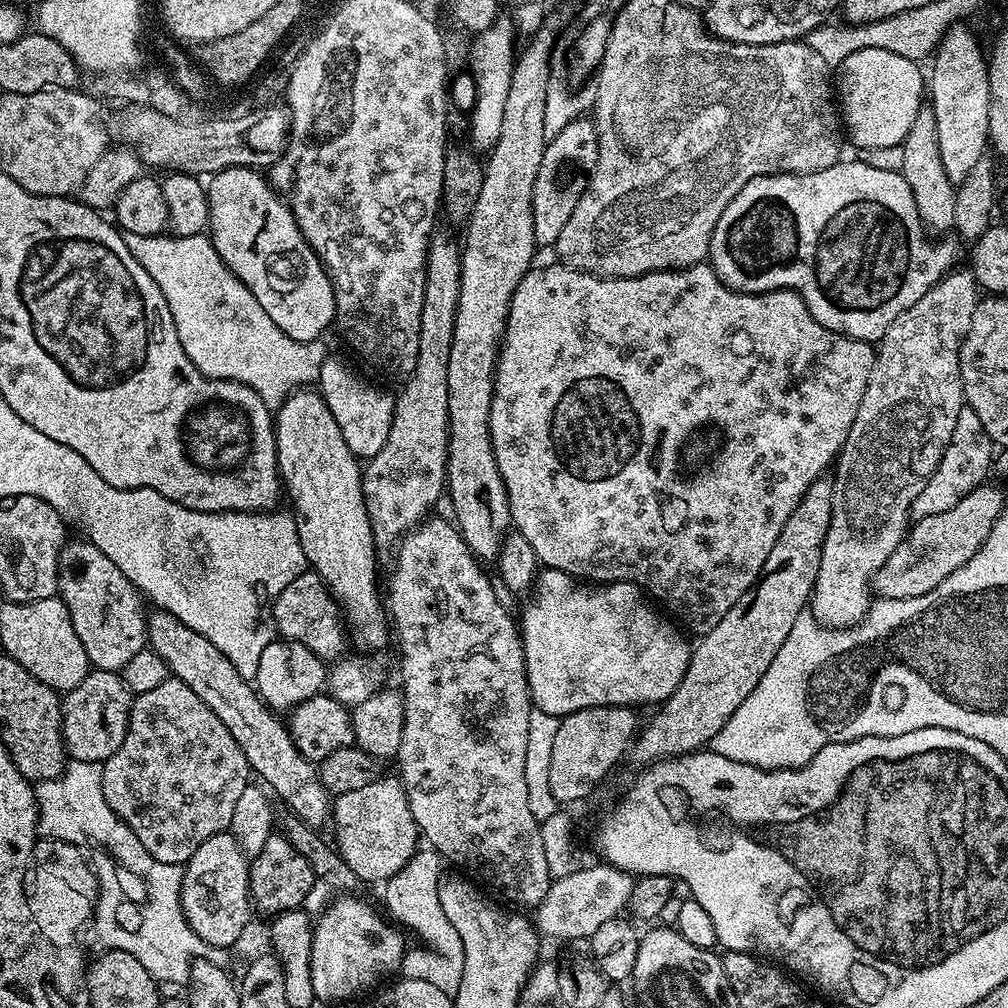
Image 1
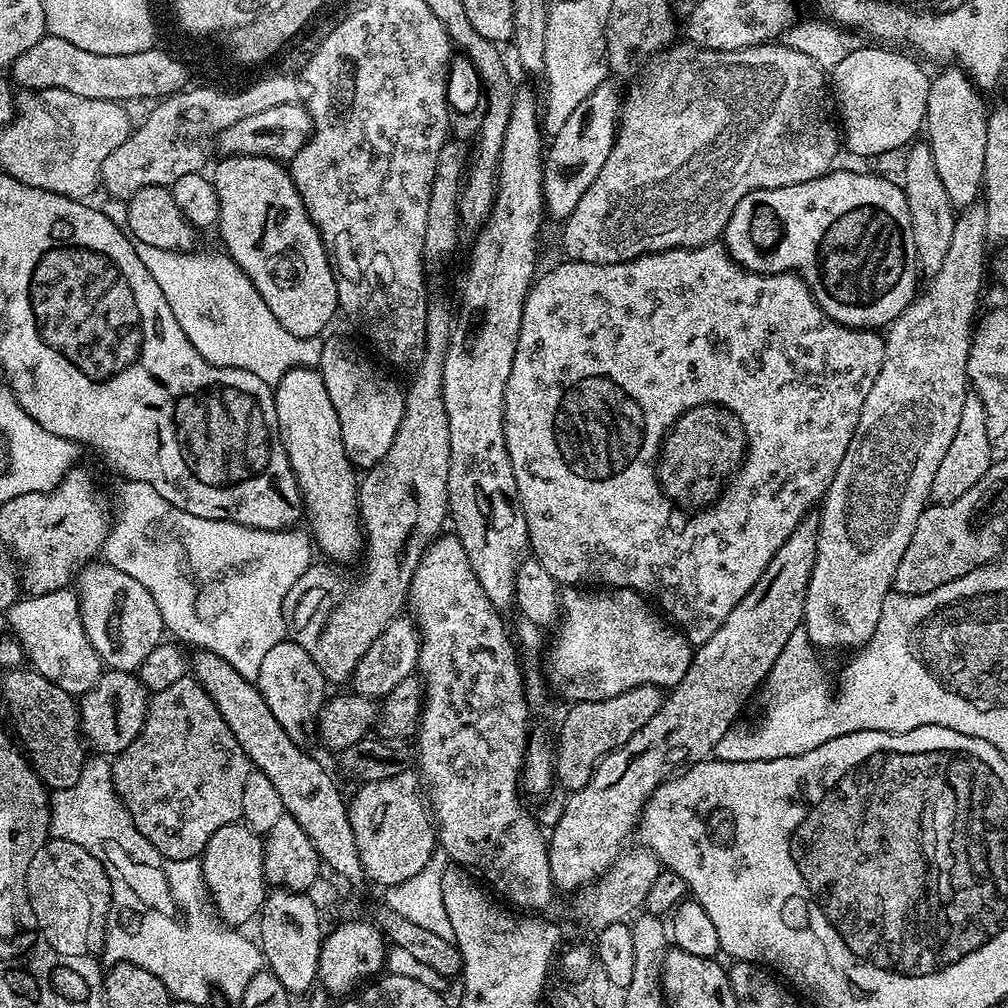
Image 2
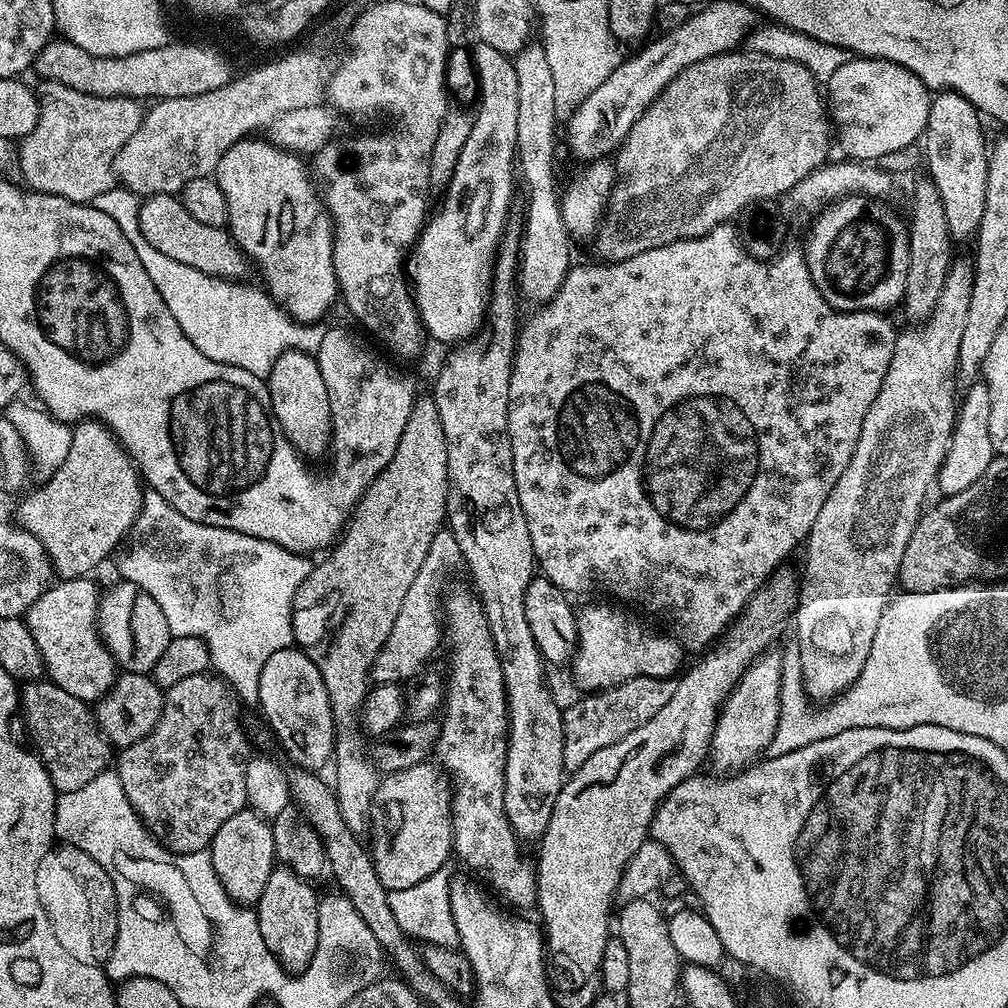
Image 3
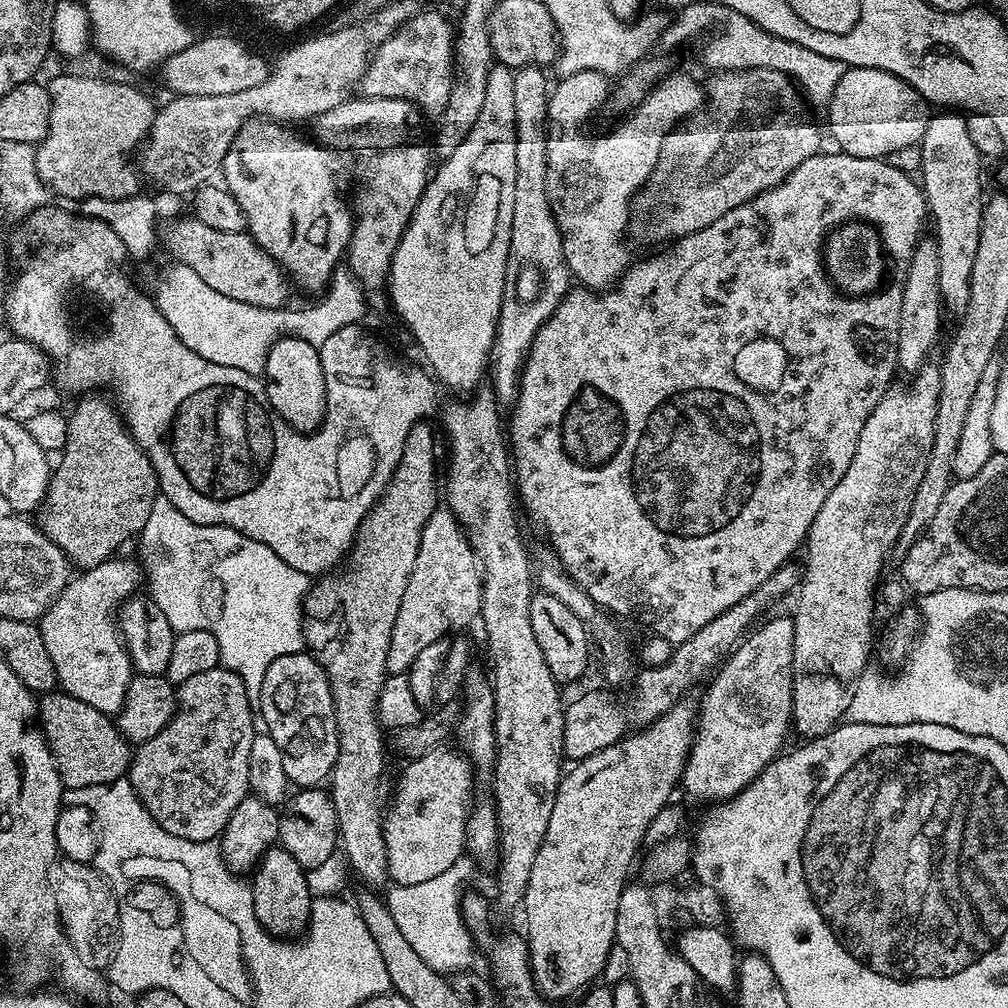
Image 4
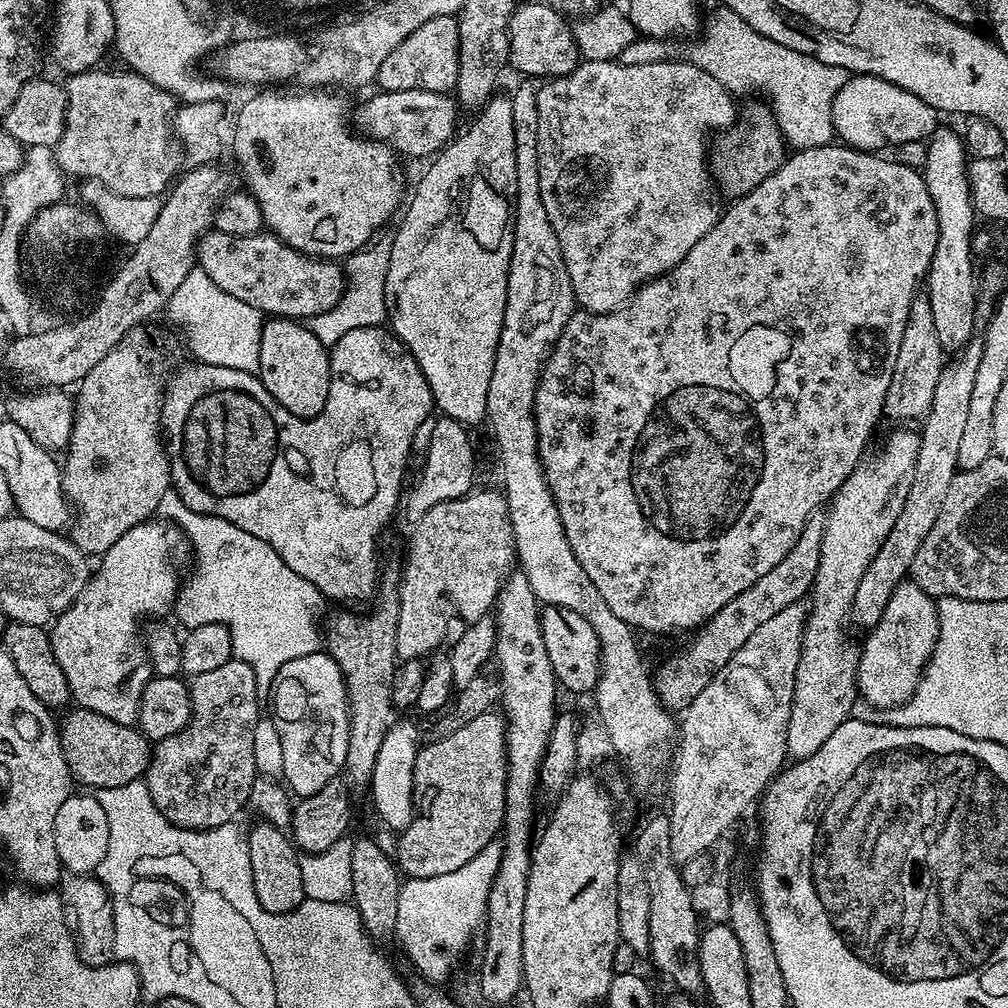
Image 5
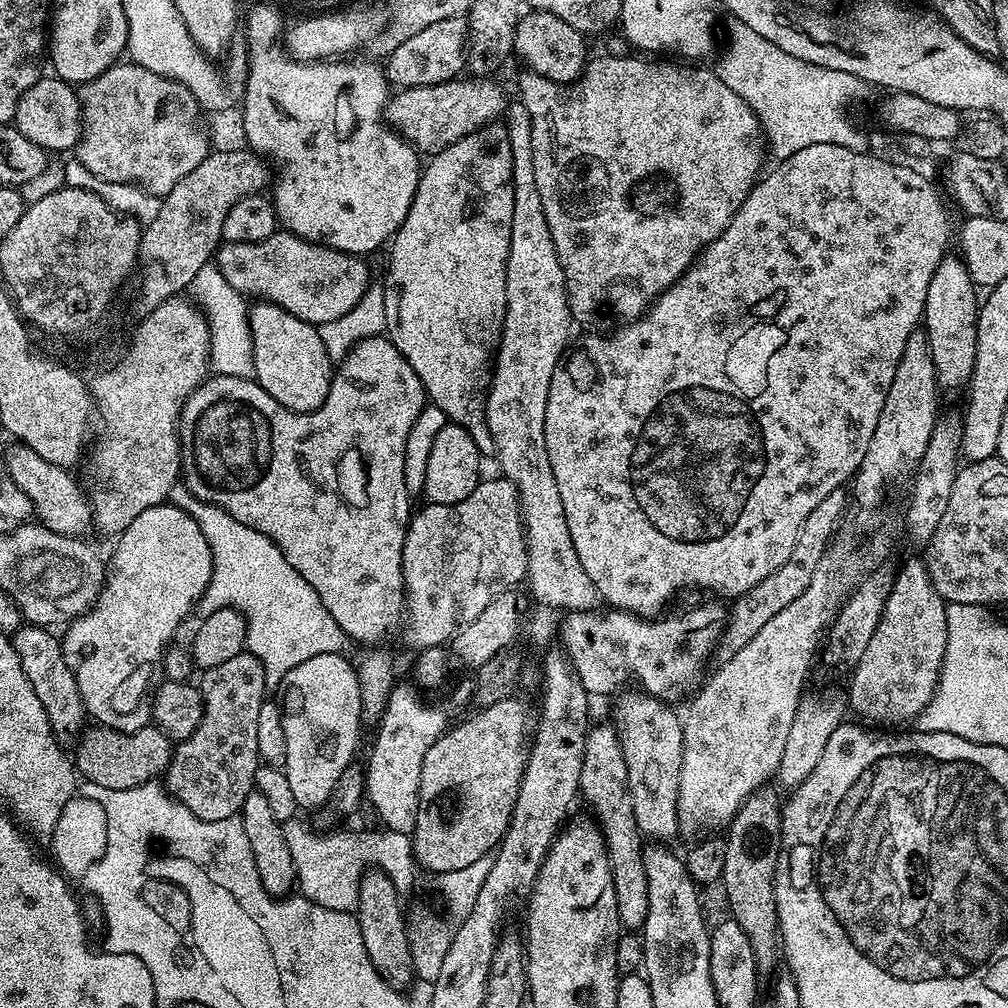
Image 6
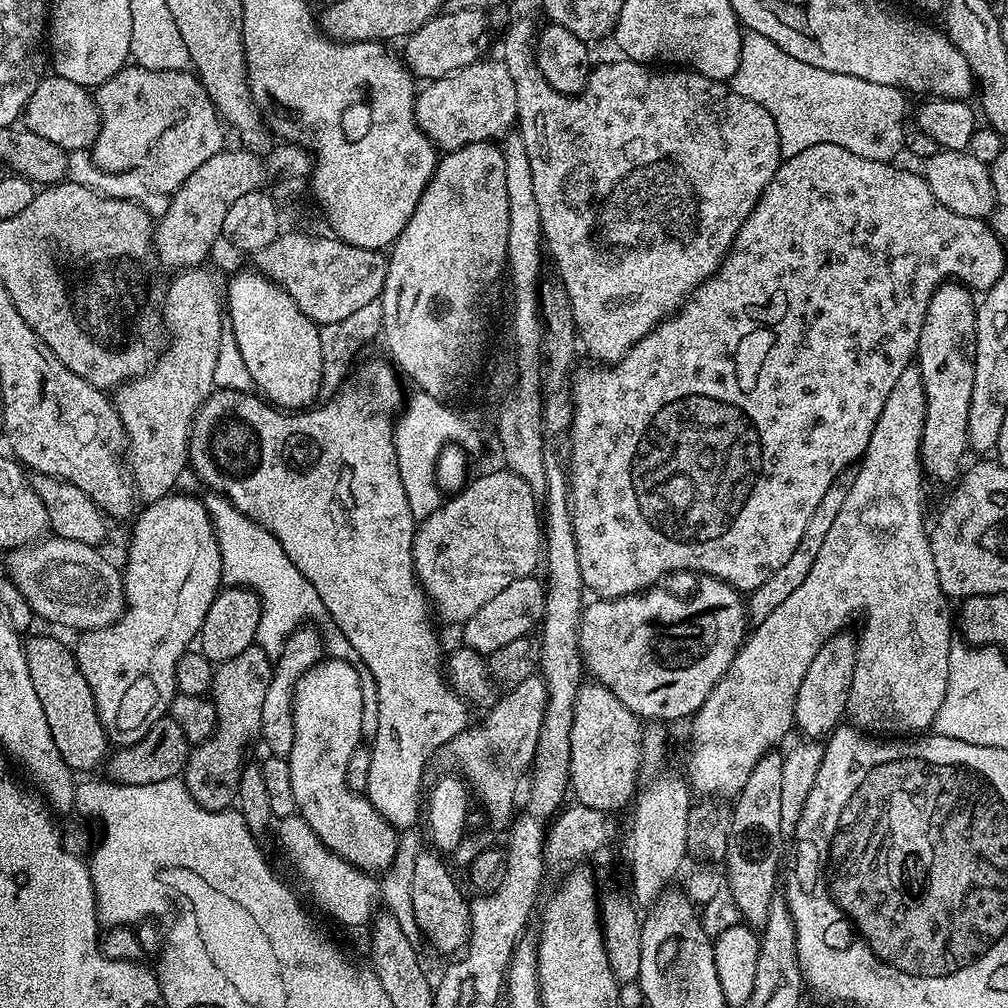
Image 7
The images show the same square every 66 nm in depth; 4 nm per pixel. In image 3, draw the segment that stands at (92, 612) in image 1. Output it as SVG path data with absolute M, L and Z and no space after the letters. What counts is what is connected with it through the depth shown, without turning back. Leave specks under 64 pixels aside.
M123 578L117 579L117 584L112 584L108 589L103 589L100 597L100 605L96 611L96 628L100 631L102 642L110 650L110 654L116 659L117 665L125 672L151 673L152 668L166 654L166 646L170 646L173 635L170 626L166 626L166 617L162 614L162 606L142 590L134 582Z

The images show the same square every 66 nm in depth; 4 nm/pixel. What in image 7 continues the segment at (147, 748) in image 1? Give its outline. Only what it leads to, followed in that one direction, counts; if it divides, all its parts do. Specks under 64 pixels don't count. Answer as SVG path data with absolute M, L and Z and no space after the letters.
M257 643L242 650L242 654L235 658L215 665L210 699L216 707L216 733L189 751L182 773L184 785L200 807L211 812L222 812L233 807L239 794L240 772L246 763L244 751L248 743L252 739L255 741L260 734L262 701L266 698L273 671L273 661Z

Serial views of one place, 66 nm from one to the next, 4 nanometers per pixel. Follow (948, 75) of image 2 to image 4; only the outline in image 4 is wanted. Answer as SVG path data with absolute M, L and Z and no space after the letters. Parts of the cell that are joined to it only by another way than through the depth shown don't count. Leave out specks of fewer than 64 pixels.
M940 110L937 114L929 115L928 125L926 126L926 134L922 134L920 139L920 149L922 150L922 166L918 173L919 183L924 189L924 197L928 199L928 210L930 213L931 223L936 223L936 233L934 239L938 246L938 286L940 287L940 294L944 299L944 307L949 313L956 312L956 314L963 314L966 310L966 304L970 302L970 270L974 270L974 254L978 254L978 234L982 226L982 214L984 213L984 200L980 196L980 152L976 149L976 140L972 137L972 132L968 129L968 124L963 120L965 117L956 110Z

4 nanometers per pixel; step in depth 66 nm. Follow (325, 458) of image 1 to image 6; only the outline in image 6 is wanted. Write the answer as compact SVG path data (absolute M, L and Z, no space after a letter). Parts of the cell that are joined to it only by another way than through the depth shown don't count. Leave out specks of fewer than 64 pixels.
M256 302L248 309L248 325L252 331L252 354L254 356L255 381L261 384L282 406L286 406L291 412L313 412L326 402L326 394L330 390L330 382L334 371L334 362L327 356L326 346L319 337L319 330L315 324L302 322L302 318L294 318L282 306L267 302Z

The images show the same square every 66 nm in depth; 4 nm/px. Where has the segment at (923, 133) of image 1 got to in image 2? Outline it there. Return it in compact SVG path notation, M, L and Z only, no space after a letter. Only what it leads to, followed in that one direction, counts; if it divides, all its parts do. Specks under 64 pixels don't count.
M916 142L908 148L906 170L902 174L902 187L906 194L906 206L910 206L910 226L914 234L914 250L918 257L918 268L925 277L931 278L942 266L946 250L950 250L950 237L954 235L954 224L958 215L952 207L950 194L942 186L938 166L934 166L934 154L927 142Z

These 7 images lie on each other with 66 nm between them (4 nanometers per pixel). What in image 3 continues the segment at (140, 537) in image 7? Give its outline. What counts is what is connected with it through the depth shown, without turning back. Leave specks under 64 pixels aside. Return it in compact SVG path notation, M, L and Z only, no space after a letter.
M95 579L60 580L53 583L26 613L26 623L44 659L47 679L53 680L66 694L85 702L101 700L112 689L118 675L116 659L102 642L96 628L96 611L101 593Z

